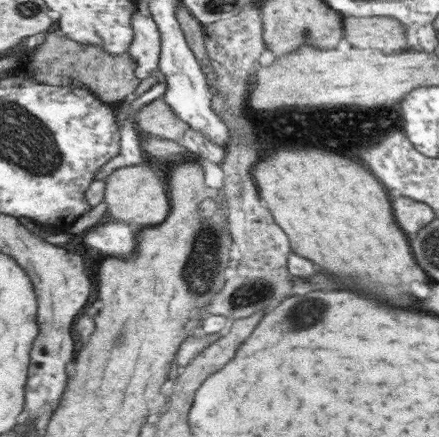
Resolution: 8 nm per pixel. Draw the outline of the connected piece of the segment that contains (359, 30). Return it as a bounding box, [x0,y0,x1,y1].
[344,16,405,53]

